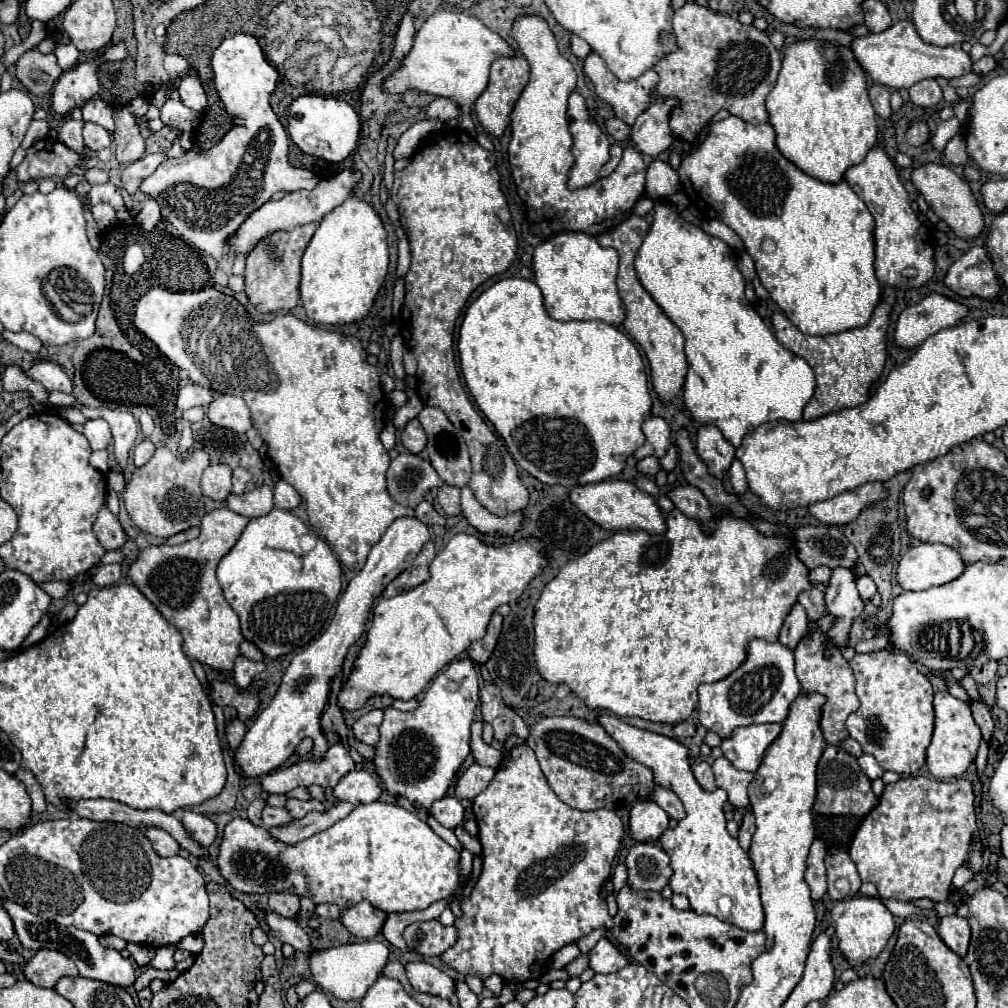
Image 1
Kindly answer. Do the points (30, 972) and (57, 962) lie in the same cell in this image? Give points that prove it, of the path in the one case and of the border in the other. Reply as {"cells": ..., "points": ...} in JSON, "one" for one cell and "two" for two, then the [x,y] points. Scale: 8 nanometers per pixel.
{"cells":"one","points":[[30,971]]}

